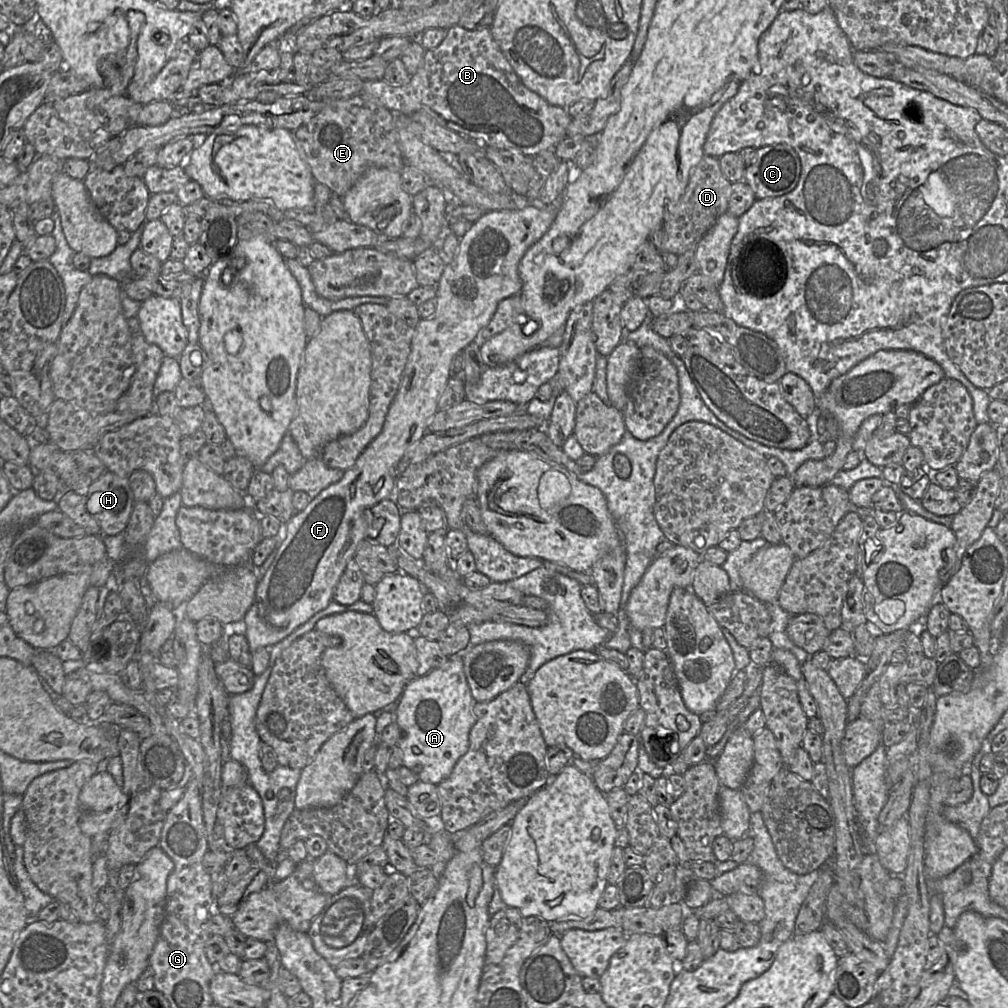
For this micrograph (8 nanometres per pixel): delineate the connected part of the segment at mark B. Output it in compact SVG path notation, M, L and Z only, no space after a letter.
M459 25L450 27L439 46L425 51L422 64L407 85L394 86L383 79L368 80L364 81L362 94L377 100L393 113L411 115L423 111L440 125L483 146L515 149L530 157L545 150L553 150L567 137L567 128L572 119L567 108L549 104L522 83L494 40L491 28L467 30Z

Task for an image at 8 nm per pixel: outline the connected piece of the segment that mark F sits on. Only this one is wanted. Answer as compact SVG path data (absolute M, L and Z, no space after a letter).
M560 199L551 204L529 205L515 210L489 211L473 223L460 239L455 258L445 265L436 286L436 310L428 319L420 319L412 338L411 352L402 374L399 389L394 397L380 434L366 447L355 464L343 477L329 485L312 499L305 509L287 522L286 536L278 546L273 563L259 579L253 604L246 612L245 637L250 652L259 647L272 647L317 612L325 609L348 562L355 557L359 543L364 540L367 522L364 510L394 496L397 467L406 452L414 448L427 433L430 420L438 411L438 399L450 377L454 357L472 343L479 331L491 321L500 301L518 295L522 288L518 266L525 252L536 243L554 222Z

